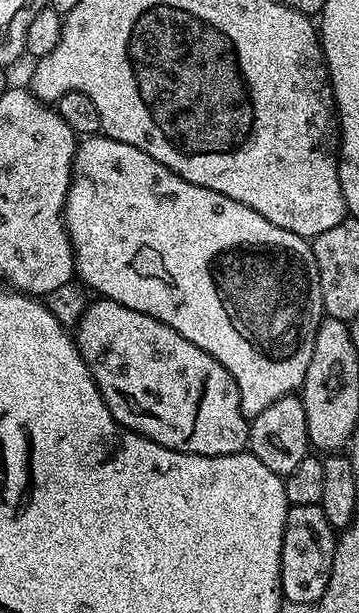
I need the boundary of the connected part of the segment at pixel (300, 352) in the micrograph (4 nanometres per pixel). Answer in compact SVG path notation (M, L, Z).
M88 136L77 145L76 155L72 161L72 183L64 205L64 226L68 230L68 238L72 242L72 252L76 255L76 274L79 281L101 298L109 298L134 312L142 312L186 336L190 344L202 348L236 382L240 407L245 418L257 418L274 400L282 400L287 394L296 394L303 387L306 368L310 364L310 355L314 352L314 336L318 336L318 328L325 317L322 304L322 292L318 280L318 268L314 260L311 245L294 232L286 232L286 228L278 228L278 224L270 224L266 216L258 216L254 208L246 208L238 200L230 200L230 196L222 196L222 192L210 192L210 188L198 188L198 184L190 184L182 180L170 168L158 164L154 156L146 156L134 144L122 144L122 140L103 136Z

